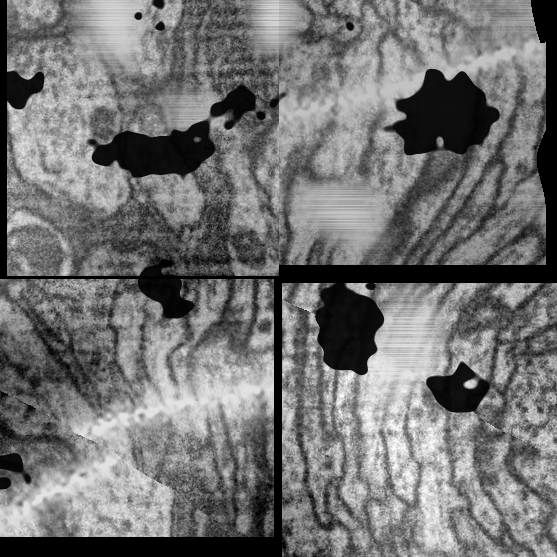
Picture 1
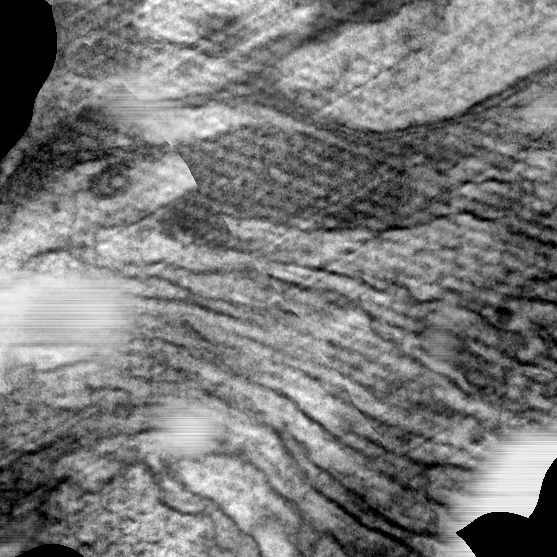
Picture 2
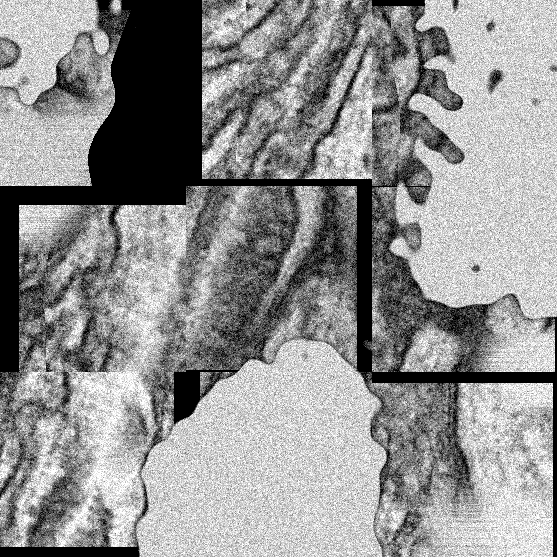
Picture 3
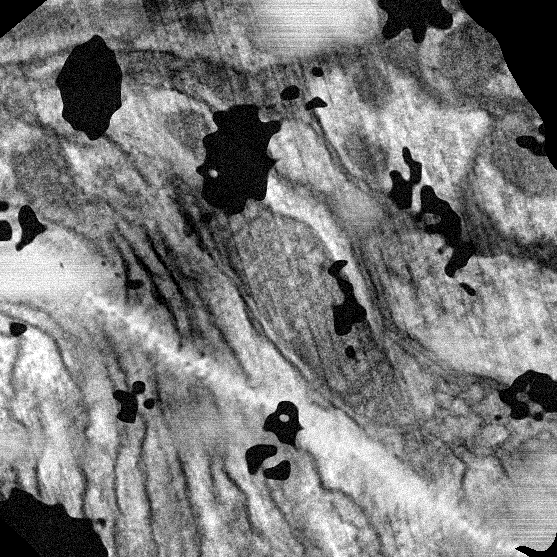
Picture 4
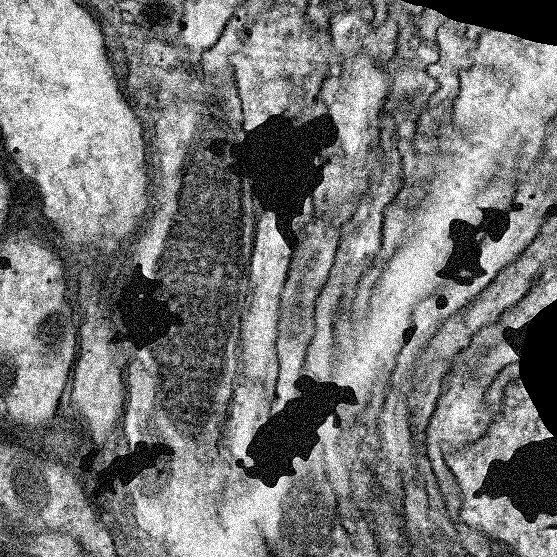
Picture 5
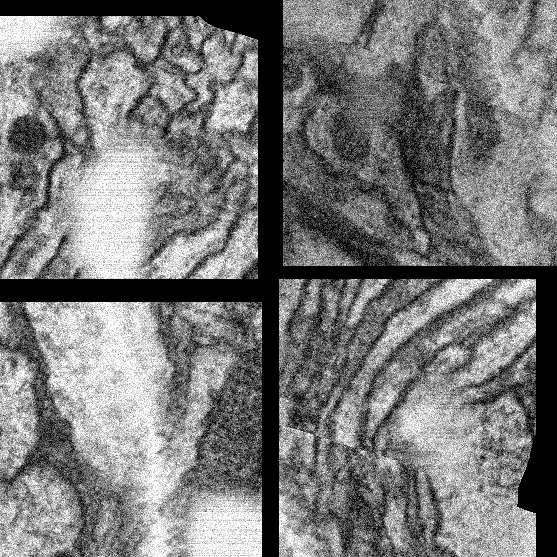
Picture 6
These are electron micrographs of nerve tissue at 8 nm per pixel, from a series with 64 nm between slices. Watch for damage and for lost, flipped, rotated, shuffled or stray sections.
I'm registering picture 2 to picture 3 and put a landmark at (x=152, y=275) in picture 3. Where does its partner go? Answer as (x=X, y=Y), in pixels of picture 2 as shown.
(x=474, y=253)

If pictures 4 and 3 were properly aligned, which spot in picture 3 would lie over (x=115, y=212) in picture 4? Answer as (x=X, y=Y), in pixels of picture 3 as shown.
(x=10, y=440)

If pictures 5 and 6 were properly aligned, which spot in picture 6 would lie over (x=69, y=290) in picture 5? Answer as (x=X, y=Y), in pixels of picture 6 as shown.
(x=82, y=537)

